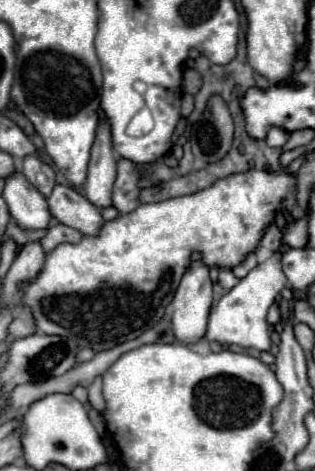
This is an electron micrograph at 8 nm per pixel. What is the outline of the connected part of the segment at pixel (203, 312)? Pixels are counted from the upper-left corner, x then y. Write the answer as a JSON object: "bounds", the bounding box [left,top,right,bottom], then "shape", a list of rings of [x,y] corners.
{"bounds":[172,255,212,345],"shape":[[[194,255],[194,263],[182,277],[182,283],[174,295],[172,329],[178,341],[186,345],[198,343],[206,333],[208,313],[212,305],[212,283],[208,267]]]}

